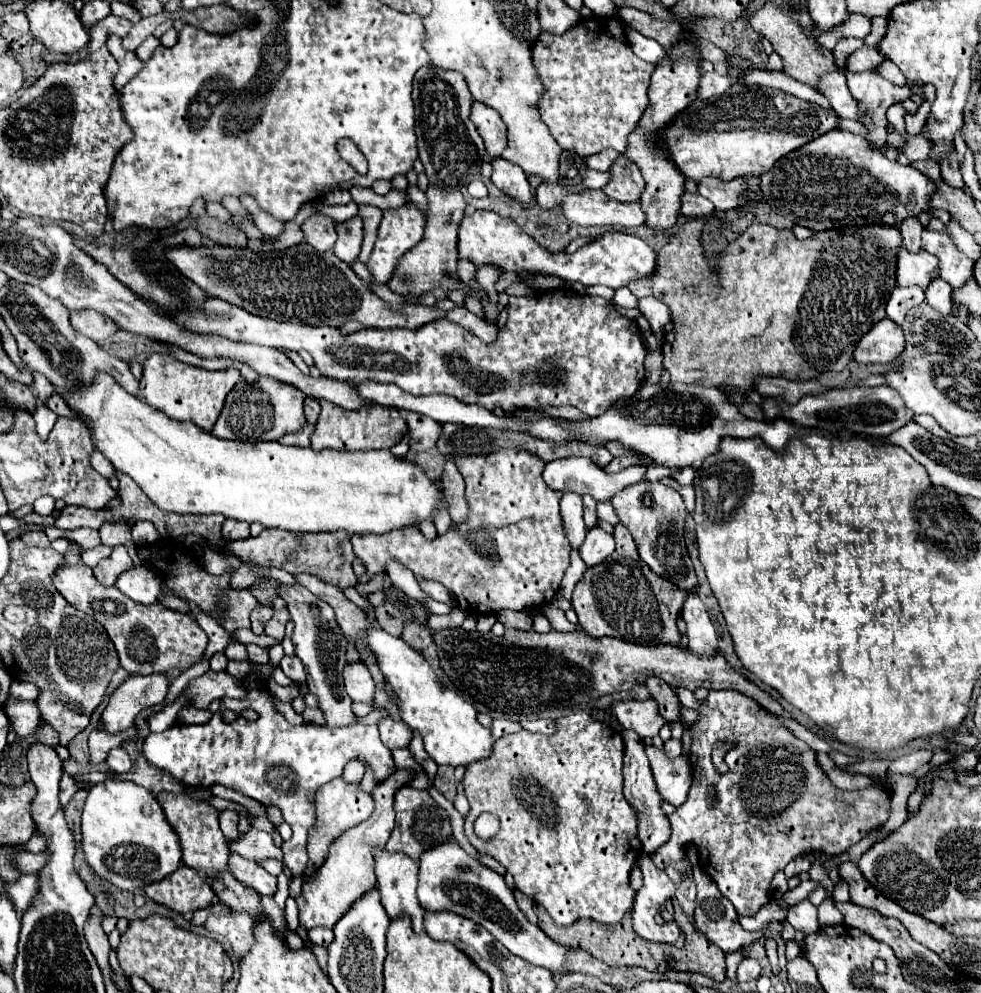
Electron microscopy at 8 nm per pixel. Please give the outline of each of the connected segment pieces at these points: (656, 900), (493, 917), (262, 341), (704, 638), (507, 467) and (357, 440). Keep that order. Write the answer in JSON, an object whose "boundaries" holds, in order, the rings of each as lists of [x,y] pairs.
{"boundaries":[[[[649,854],[643,857],[641,873],[643,873],[643,885],[635,895],[633,929],[643,939],[674,944],[679,939],[680,929],[674,921],[663,923],[659,914],[664,910],[663,905],[674,895],[675,883],[667,877],[665,871],[657,869],[649,861]]],[[[449,841],[437,845],[421,855],[419,861],[419,887],[417,897],[423,911],[453,911],[465,919],[471,919],[483,925],[497,941],[501,941],[511,953],[519,955],[533,965],[549,969],[555,977],[567,975],[567,947],[551,941],[537,925],[529,923],[529,919],[521,913],[513,891],[507,887],[503,877],[487,869],[477,859],[469,857],[457,841]]],[[[549,291],[549,293],[541,293],[537,297],[511,297],[509,299],[509,319],[507,323],[499,329],[497,333],[497,339],[493,343],[483,343],[479,341],[479,337],[475,337],[471,331],[463,329],[461,325],[457,323],[451,323],[447,319],[437,319],[437,321],[431,321],[427,325],[423,325],[421,329],[361,329],[357,333],[351,333],[351,335],[345,335],[341,333],[341,329],[337,327],[311,327],[311,325],[301,325],[301,323],[279,323],[279,321],[273,321],[273,319],[267,319],[267,317],[257,317],[257,315],[251,315],[247,313],[245,309],[241,307],[235,307],[227,301],[221,301],[221,299],[215,299],[215,297],[209,297],[201,309],[193,309],[193,311],[179,311],[177,315],[173,315],[173,319],[185,327],[185,329],[191,329],[191,331],[197,331],[197,333],[215,333],[215,335],[221,335],[221,337],[227,337],[231,341],[243,341],[243,343],[255,343],[255,345],[265,345],[265,347],[275,347],[275,349],[289,349],[289,351],[301,351],[305,349],[307,353],[311,353],[313,361],[315,361],[315,367],[321,371],[323,377],[329,377],[329,379],[337,379],[337,381],[353,381],[353,383],[363,383],[363,381],[381,381],[381,383],[395,383],[397,387],[401,387],[403,391],[411,393],[411,395],[429,395],[429,393],[445,393],[445,395],[453,395],[457,397],[461,403],[467,403],[467,405],[481,405],[489,411],[493,411],[497,405],[503,409],[503,411],[511,411],[513,407],[523,407],[523,409],[539,409],[539,407],[559,407],[559,405],[571,405],[571,407],[577,407],[581,409],[583,413],[591,415],[591,417],[597,417],[601,413],[605,413],[605,409],[609,409],[609,405],[613,405],[613,401],[619,401],[621,397],[631,397],[639,387],[641,383],[645,381],[645,369],[643,369],[643,359],[647,355],[645,351],[645,345],[643,345],[643,337],[641,337],[641,331],[637,327],[637,323],[621,313],[617,313],[613,309],[613,305],[609,305],[609,301],[605,301],[603,297],[593,297],[593,295],[575,295],[575,293],[567,293],[567,291]]],[[[687,591],[681,617],[687,623],[689,651],[693,651],[699,657],[713,657],[713,653],[717,653],[717,633],[697,593]]],[[[499,449],[491,455],[475,457],[457,457],[455,459],[459,473],[465,479],[465,499],[469,505],[469,517],[459,527],[451,527],[445,537],[427,541],[417,529],[399,529],[393,533],[377,535],[351,535],[351,545],[355,555],[363,561],[365,573],[369,577],[387,571],[387,563],[397,559],[403,567],[411,569],[417,579],[439,581],[445,585],[457,599],[457,605],[467,615],[485,615],[499,613],[501,609],[523,611],[525,607],[539,607],[549,603],[561,585],[565,569],[569,567],[569,541],[561,527],[559,517],[559,499],[561,493],[555,493],[541,479],[545,463],[529,451],[523,449]]],[[[327,401],[321,403],[321,415],[315,423],[315,431],[311,435],[311,447],[315,451],[333,449],[333,451],[369,451],[369,449],[391,449],[401,437],[407,433],[407,423],[397,409],[367,405],[357,411],[347,411]]]]}

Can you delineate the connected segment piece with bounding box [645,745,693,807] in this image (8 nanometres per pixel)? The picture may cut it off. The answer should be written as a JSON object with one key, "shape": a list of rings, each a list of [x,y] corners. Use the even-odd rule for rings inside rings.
{"shape":[[[649,745],[645,751],[651,763],[653,779],[661,799],[675,807],[681,807],[687,799],[687,793],[693,781],[693,769],[691,769],[689,757],[679,755],[677,759],[671,761],[665,757],[663,751],[655,749],[653,745]]]}

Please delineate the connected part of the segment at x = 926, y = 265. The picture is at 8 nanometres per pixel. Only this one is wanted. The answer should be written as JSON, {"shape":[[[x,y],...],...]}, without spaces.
{"shape":[[[905,247],[897,253],[896,280],[898,286],[919,285],[927,289],[927,285],[937,277],[937,257],[927,251],[909,253]]]}

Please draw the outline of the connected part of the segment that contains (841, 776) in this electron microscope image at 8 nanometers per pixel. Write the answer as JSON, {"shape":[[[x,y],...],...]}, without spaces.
{"shape":[[[816,752],[816,760],[819,767],[826,773],[830,781],[840,790],[860,790],[870,785],[883,787],[879,781],[873,781],[866,775],[851,774],[843,771],[840,767],[833,764],[833,761],[827,753]]]}

